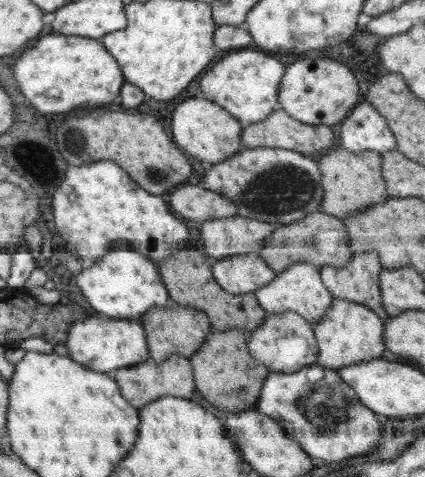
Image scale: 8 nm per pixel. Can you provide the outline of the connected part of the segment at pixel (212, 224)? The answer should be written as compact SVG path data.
M238 214L232 218L206 220L200 228L204 254L215 262L232 255L259 253L273 229L272 224Z

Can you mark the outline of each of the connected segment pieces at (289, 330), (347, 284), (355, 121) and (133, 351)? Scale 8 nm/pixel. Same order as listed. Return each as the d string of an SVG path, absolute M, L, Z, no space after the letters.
M297 312L271 314L264 318L264 323L248 334L247 347L249 353L270 371L288 373L305 366L315 365L318 356L318 345L313 326Z
M377 250L354 253L350 263L344 267L320 268L320 276L333 297L363 304L386 323L390 316L379 299L378 280L383 272L379 258L380 254Z
M364 96L342 122L340 146L351 152L374 150L390 152L396 148L396 140L386 126L386 120L368 104Z
M98 312L98 316L90 316L90 318L84 318L84 321L76 322L70 328L65 345L70 350L71 359L101 373L111 374L124 366L138 365L140 362L150 361L150 348L147 346L146 331L139 320L110 318L100 312Z

